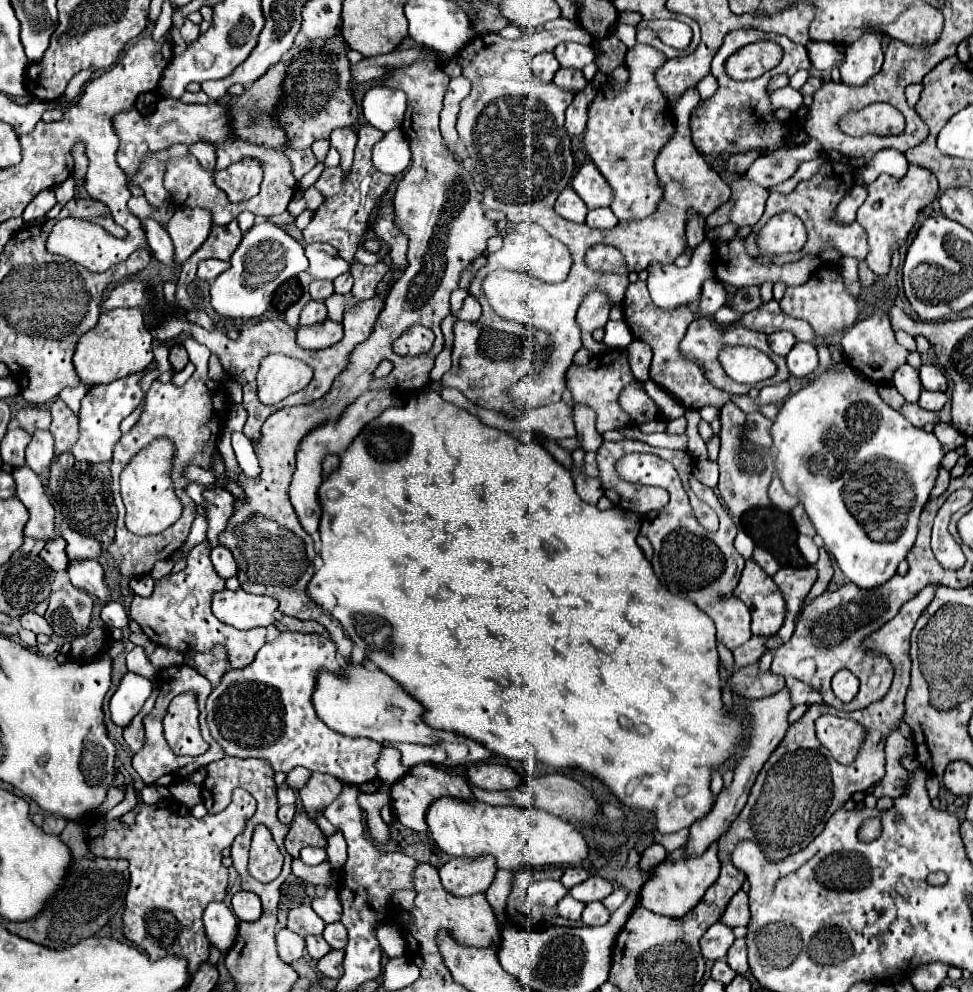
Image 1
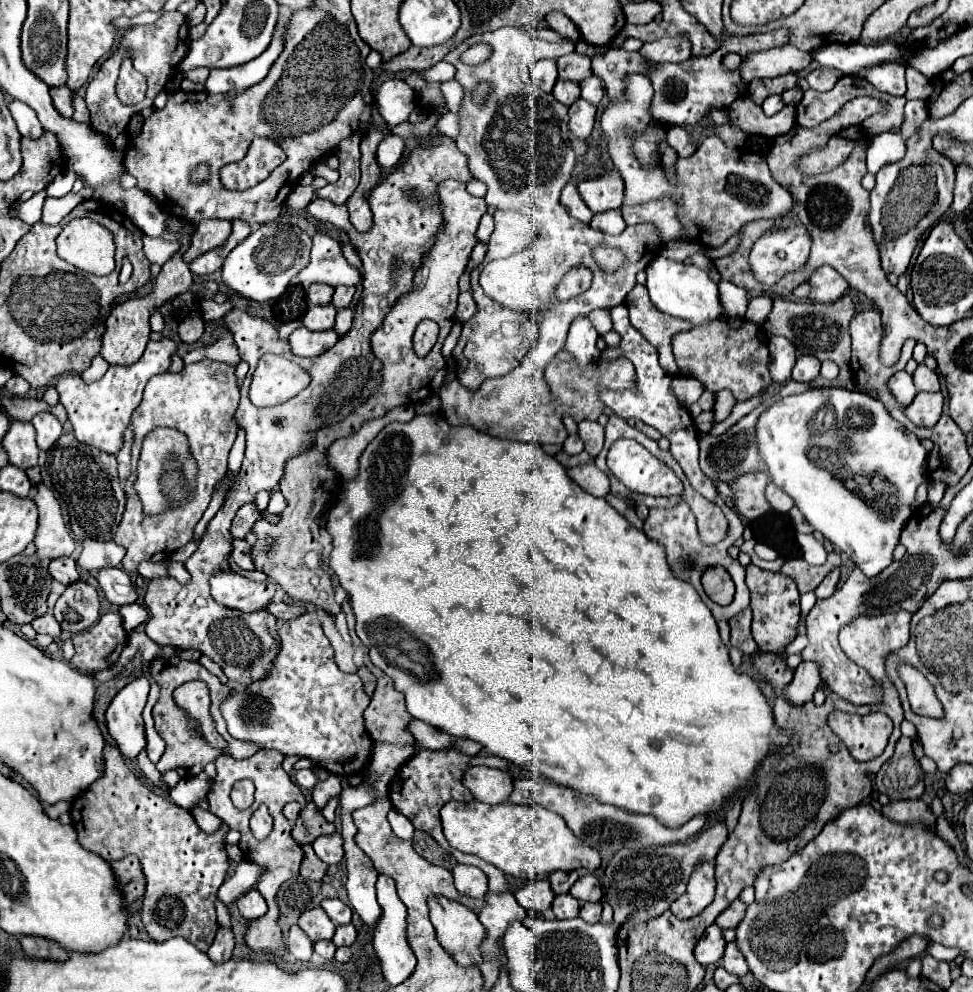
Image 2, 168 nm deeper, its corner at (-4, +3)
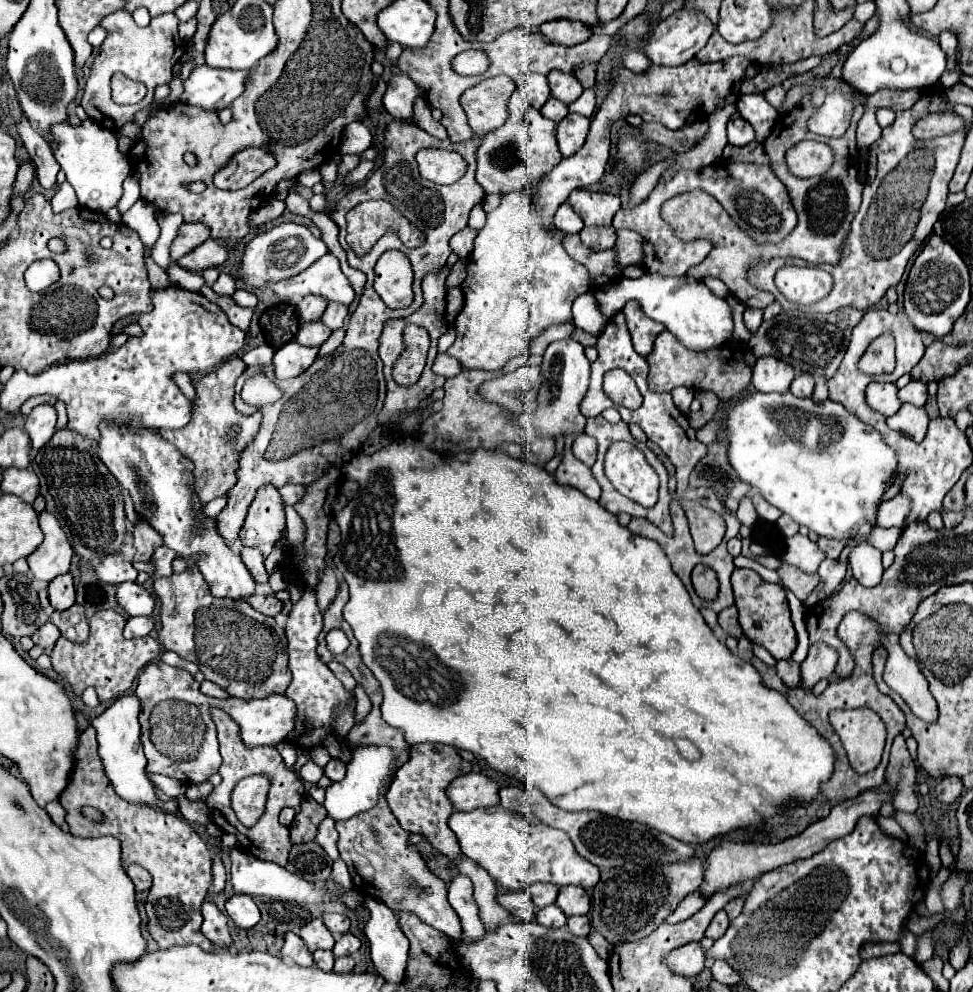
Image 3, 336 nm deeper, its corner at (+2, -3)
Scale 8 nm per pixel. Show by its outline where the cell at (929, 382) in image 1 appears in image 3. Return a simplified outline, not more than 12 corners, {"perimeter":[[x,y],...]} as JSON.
{"perimeter":[[911,380],[899,390],[901,402],[925,406],[927,384]]}

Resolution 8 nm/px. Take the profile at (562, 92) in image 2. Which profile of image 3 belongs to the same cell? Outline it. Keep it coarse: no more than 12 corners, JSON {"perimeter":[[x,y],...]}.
{"perimeter":[[549,98],[541,108],[545,118],[561,122],[569,110],[565,102]]}

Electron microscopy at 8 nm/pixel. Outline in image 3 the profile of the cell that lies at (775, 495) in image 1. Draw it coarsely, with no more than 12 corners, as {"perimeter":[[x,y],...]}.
{"perimeter":[[761,494],[753,496],[755,510],[767,522],[775,522],[781,510],[771,506]]}

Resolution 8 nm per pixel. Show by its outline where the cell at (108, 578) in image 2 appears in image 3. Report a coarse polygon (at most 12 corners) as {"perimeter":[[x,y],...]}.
{"perimeter":[[135,582],[115,586],[129,616],[149,616],[153,596]]}

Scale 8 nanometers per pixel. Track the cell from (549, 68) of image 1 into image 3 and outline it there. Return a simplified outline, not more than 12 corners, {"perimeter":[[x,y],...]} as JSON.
{"perimeter":[[543,74],[527,78],[527,98],[533,108],[547,102],[549,90]]}

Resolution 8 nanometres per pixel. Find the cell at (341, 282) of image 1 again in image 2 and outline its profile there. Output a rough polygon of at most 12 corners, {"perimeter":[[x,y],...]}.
{"perimeter":[[337,286],[331,304],[347,308],[355,288]]}

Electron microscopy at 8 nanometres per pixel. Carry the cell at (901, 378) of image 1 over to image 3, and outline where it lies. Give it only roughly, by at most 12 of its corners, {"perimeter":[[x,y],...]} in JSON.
{"perimeter":[[871,382],[867,402],[893,416],[901,408],[897,386]]}

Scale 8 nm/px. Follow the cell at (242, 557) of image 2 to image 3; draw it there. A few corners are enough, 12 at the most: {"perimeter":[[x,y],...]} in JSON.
{"perimeter":[[255,548],[239,550],[243,564],[253,580],[265,584],[269,574],[261,552]]}

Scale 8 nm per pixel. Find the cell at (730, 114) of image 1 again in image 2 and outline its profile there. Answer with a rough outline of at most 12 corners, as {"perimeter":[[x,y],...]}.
{"perimeter":[[785,44],[751,54],[743,80],[775,78],[811,64],[811,54]]}

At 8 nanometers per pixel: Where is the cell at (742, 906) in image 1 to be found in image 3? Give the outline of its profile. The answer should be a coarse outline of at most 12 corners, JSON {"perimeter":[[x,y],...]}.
{"perimeter":[[725,910],[711,920],[705,936],[719,940],[729,926]]}

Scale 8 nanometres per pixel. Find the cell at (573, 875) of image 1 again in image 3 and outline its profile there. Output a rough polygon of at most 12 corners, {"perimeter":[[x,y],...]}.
{"perimeter":[[549,882],[529,886],[533,904],[545,908],[557,900],[559,888]]}

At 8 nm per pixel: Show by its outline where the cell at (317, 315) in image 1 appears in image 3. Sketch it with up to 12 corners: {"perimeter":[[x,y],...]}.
{"perimeter":[[321,320],[305,322],[297,334],[303,346],[321,346],[331,330]]}

